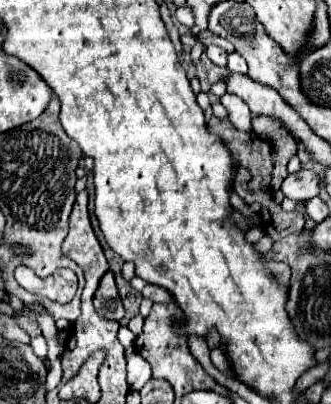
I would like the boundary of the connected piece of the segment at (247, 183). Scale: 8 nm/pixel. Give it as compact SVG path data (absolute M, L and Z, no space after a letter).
M213 116L207 126L213 134L219 134L227 142L233 154L233 160L239 164L237 176L235 176L235 192L245 202L259 202L263 210L271 210L271 206L275 206L275 198L271 192L271 174L273 174L273 164L275 164L271 142L259 136L255 130L237 130L229 120L219 120L217 116Z

